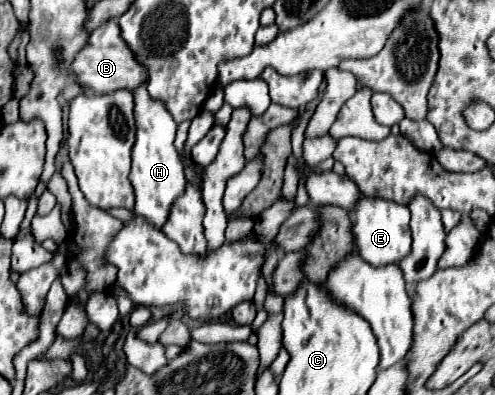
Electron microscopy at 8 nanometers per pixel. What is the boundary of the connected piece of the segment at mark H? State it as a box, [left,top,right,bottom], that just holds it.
[130,82,186,228]

